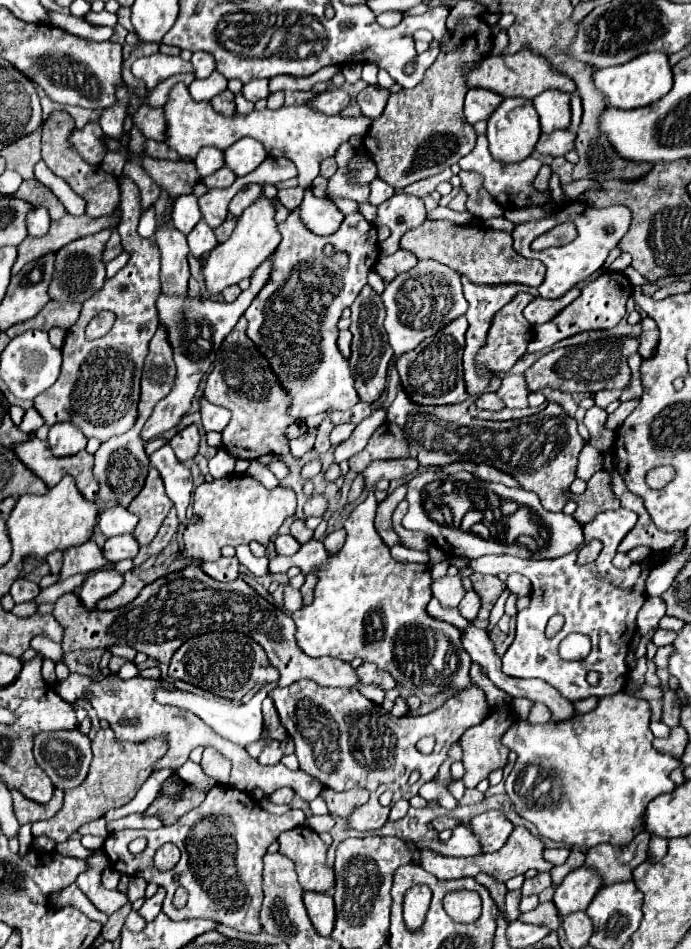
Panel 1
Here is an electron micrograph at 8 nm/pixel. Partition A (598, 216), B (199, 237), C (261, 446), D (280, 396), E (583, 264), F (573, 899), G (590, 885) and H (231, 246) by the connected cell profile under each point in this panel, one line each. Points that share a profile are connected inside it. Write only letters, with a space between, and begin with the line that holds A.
A E
B
C D
F G
H

